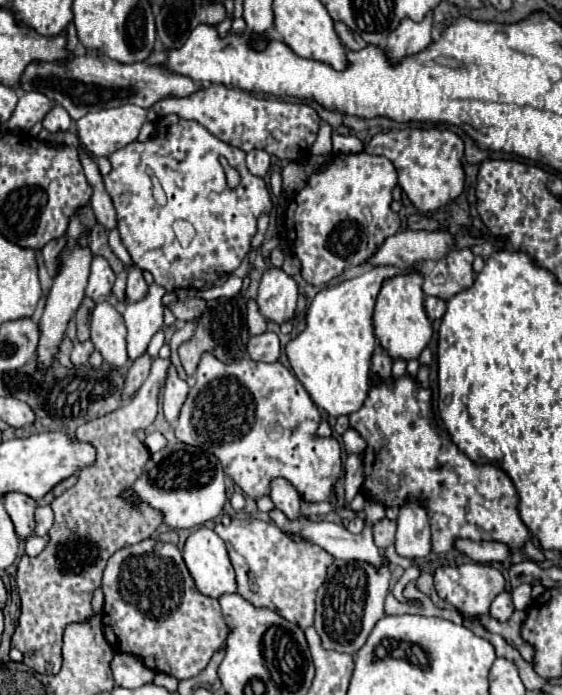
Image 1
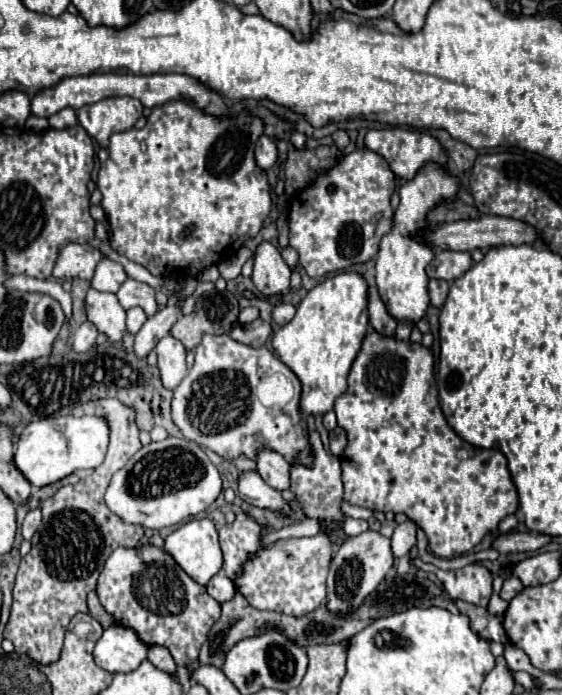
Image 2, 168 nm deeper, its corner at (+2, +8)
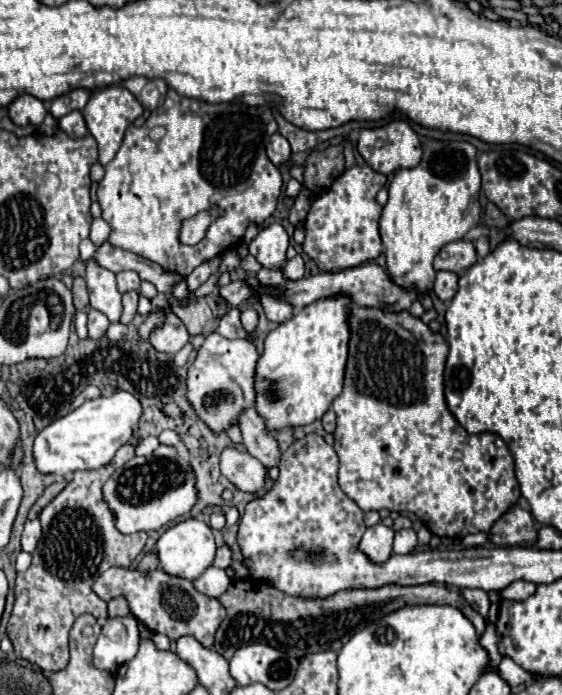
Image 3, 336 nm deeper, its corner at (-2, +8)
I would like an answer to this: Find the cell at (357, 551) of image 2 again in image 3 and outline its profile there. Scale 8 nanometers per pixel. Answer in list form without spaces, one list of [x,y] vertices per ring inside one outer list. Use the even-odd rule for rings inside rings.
[[[374,524],[366,528],[360,550],[372,560],[372,562],[386,562],[392,554],[392,540],[394,540],[394,530],[384,526],[384,524]]]

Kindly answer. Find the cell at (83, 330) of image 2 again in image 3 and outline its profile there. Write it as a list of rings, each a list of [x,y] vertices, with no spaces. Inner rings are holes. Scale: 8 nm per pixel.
[[[98,310],[88,312],[88,336],[90,338],[94,338],[94,340],[102,338],[106,334],[108,326],[110,326],[110,322],[108,322],[108,318],[104,314],[100,314]]]

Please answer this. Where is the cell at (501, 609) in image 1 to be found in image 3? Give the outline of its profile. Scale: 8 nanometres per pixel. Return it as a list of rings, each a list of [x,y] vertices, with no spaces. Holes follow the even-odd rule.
[[[516,580],[516,582],[512,582],[512,586],[504,588],[500,594],[502,594],[502,598],[508,598],[508,600],[524,600],[524,598],[532,596],[534,592],[536,592],[536,584],[526,582],[526,580]]]

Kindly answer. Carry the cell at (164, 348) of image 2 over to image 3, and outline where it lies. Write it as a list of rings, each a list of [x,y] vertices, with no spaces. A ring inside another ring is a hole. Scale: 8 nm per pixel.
[[[170,310],[164,312],[162,326],[156,326],[156,330],[152,330],[150,334],[150,344],[160,352],[170,352],[170,354],[176,354],[188,340],[190,334],[184,322],[180,322],[180,318]]]

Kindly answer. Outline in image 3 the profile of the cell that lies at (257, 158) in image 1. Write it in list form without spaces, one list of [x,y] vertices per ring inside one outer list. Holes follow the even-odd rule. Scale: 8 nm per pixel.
[[[276,132],[270,138],[270,144],[266,146],[266,152],[268,152],[268,158],[272,160],[272,164],[280,166],[280,164],[284,164],[290,158],[290,144],[288,144],[288,140],[282,134]]]

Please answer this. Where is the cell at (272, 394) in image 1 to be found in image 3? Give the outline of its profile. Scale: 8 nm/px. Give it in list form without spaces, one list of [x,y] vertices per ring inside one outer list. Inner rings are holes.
[[[218,332],[206,336],[202,348],[198,350],[196,362],[188,368],[188,400],[198,412],[200,420],[208,424],[214,432],[224,432],[232,422],[238,422],[238,414],[244,408],[254,406],[254,368],[260,354],[256,346],[244,340],[228,340]]]

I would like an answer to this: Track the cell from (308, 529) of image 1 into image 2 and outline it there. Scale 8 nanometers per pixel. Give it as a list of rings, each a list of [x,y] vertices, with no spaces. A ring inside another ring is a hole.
[[[246,472],[246,474],[240,474],[240,480],[238,480],[238,496],[242,500],[246,500],[248,504],[252,506],[258,506],[258,508],[266,508],[266,510],[272,510],[272,512],[278,512],[282,516],[290,516],[292,510],[290,506],[286,504],[286,500],[280,496],[278,490],[270,488],[258,472]]]

